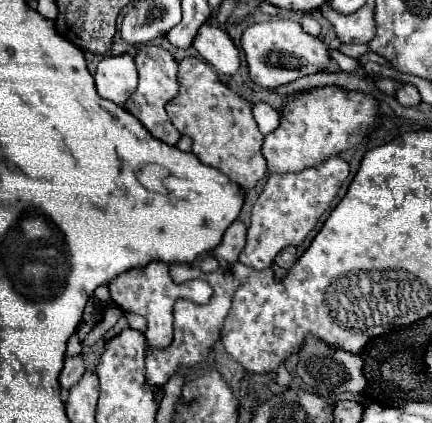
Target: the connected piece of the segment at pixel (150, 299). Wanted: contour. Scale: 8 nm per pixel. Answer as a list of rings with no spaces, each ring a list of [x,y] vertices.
[[[146,264],[146,268],[132,268],[122,276],[116,276],[108,284],[110,298],[126,312],[140,314],[146,318],[146,342],[152,348],[166,348],[172,342],[172,306],[178,298],[185,298],[198,304],[205,304],[213,294],[210,285],[202,279],[195,279],[178,285],[168,274],[168,264]]]

